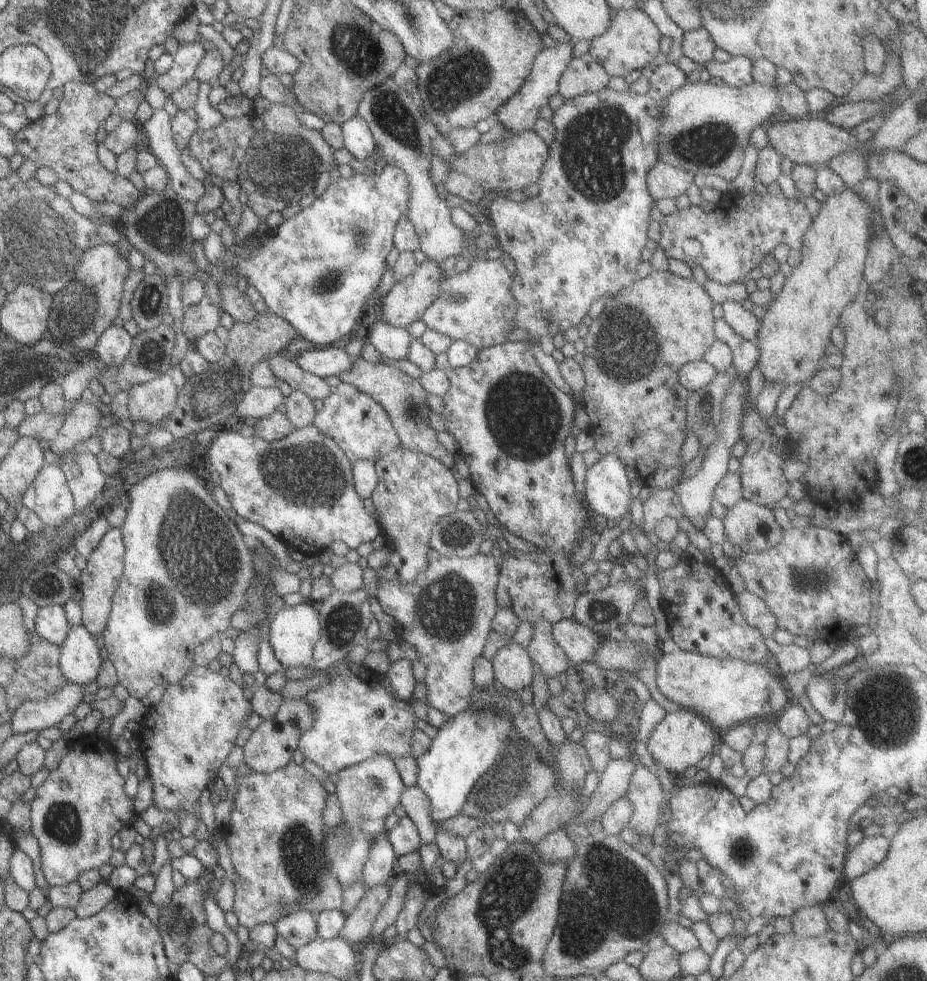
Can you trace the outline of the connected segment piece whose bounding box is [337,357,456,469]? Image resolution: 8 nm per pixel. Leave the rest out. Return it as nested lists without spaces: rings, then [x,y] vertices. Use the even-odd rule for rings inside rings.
[[[359,357],[353,360],[349,369],[343,370],[337,376],[341,383],[354,386],[359,392],[371,396],[383,408],[403,450],[431,455],[448,469],[452,467],[456,455],[451,454],[439,444],[435,439],[436,431],[428,426],[428,416],[431,412],[427,408],[426,392],[421,388],[418,378],[409,377],[400,367],[394,368],[391,364],[367,362]]]

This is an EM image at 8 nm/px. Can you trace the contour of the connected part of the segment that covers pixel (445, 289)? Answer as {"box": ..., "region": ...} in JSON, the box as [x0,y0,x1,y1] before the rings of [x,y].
{"box":[420,254,515,350],"region":[[[494,254],[481,260],[473,260],[468,264],[467,270],[452,272],[441,278],[437,296],[421,314],[420,319],[427,329],[443,334],[452,341],[462,340],[477,350],[504,343],[507,335],[515,329],[515,300],[509,290],[511,279],[501,260]]]}

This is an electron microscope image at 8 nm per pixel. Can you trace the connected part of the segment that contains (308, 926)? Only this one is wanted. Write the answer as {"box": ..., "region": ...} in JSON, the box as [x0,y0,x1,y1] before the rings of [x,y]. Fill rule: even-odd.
{"box":[273,911,316,949],"region":[[[295,911],[277,918],[273,922],[276,936],[281,936],[295,949],[316,936],[316,917],[314,914]]]}

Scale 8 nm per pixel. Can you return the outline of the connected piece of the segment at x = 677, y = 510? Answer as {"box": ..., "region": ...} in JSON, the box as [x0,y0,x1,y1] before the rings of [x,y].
{"box":[635,487,683,534],"region":[[[652,487],[649,498],[642,502],[643,522],[641,526],[635,526],[639,532],[646,534],[654,532],[655,524],[660,518],[683,517],[679,500],[672,488]]]}

